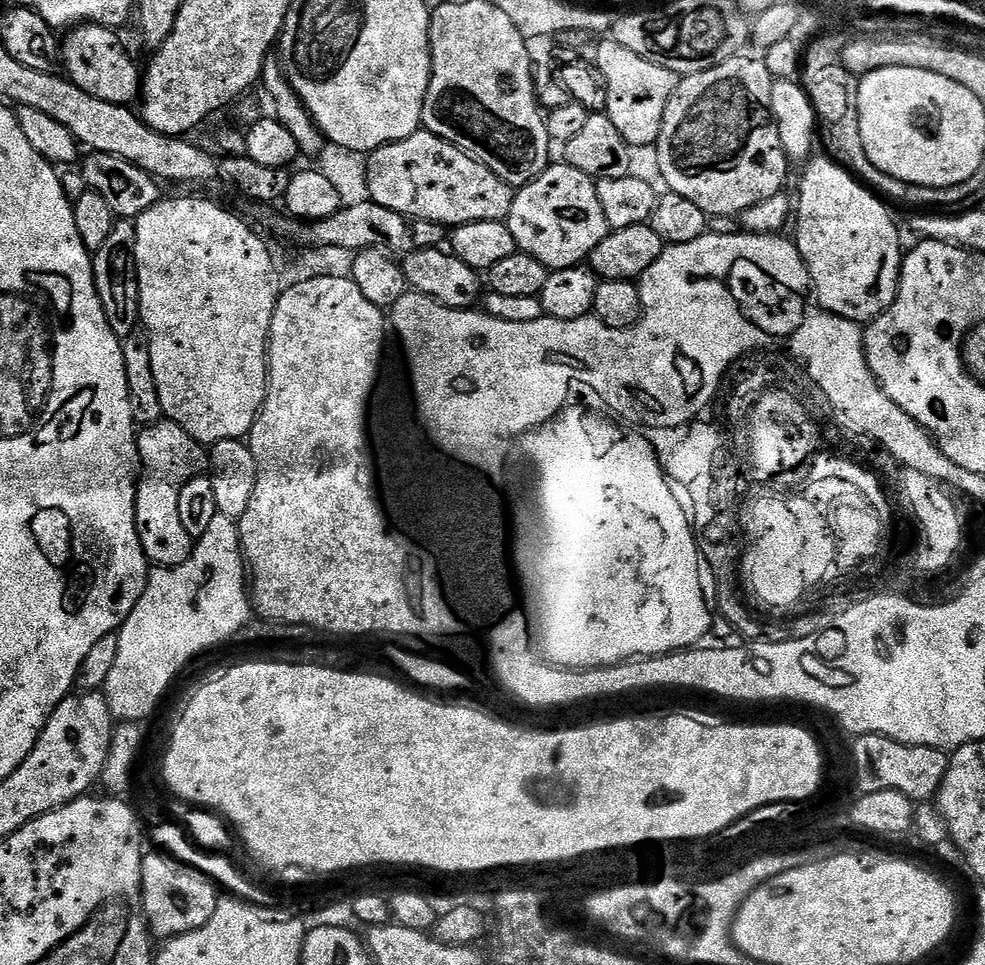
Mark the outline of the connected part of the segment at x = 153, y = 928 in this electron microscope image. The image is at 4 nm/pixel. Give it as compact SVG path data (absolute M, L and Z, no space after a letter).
M156 854L160 856L145 855L142 862L142 882L144 883L144 918L153 937L171 938L181 936L187 932L198 930L210 922L218 903L217 885L211 876L203 876L197 868L183 864L181 860L167 854Z

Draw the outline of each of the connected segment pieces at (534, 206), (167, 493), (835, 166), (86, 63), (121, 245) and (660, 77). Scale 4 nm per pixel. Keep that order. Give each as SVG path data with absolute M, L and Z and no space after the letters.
M563 162L553 163L541 176L523 185L513 195L512 209L506 223L510 234L514 234L517 249L538 258L538 262L542 262L549 270L583 265L591 257L598 242L607 238L610 231L606 214L602 214L602 202L598 202L596 181L582 174L582 170L574 170L574 166Z
M167 418L159 424L147 425L139 433L136 451L140 467L136 486L136 525L142 550L153 565L176 568L188 561L194 547L194 537L186 534L186 526L182 526L182 517L178 515L178 498L186 482L205 471L209 453L205 445L190 438L182 426Z
M827 154L813 155L803 168L800 201L794 204L794 243L804 259L804 265L808 267L808 279L814 289L815 303L824 311L833 312L844 320L867 325L894 303L896 292L900 289L900 232L888 213L889 205Z
M87 22L73 27L71 31L72 33L62 40L62 68L67 79L82 90L86 90L86 94L102 98L102 102L135 105L135 100L137 103L142 92L142 72L141 69L136 69L131 54L116 37L119 35L113 29Z
M120 218L114 230L110 230L110 238L106 238L106 243L92 256L92 273L106 322L110 322L110 330L114 330L114 334L121 338L127 338L141 323L135 246L135 223L131 219Z
M604 38L596 48L594 63L604 75L604 91L606 93L606 114L618 134L626 138L633 149L651 149L662 130L662 118L666 114L668 100L674 94L678 77L676 73L666 70L666 66L658 66L642 54L634 54L634 50L626 50L618 41Z

